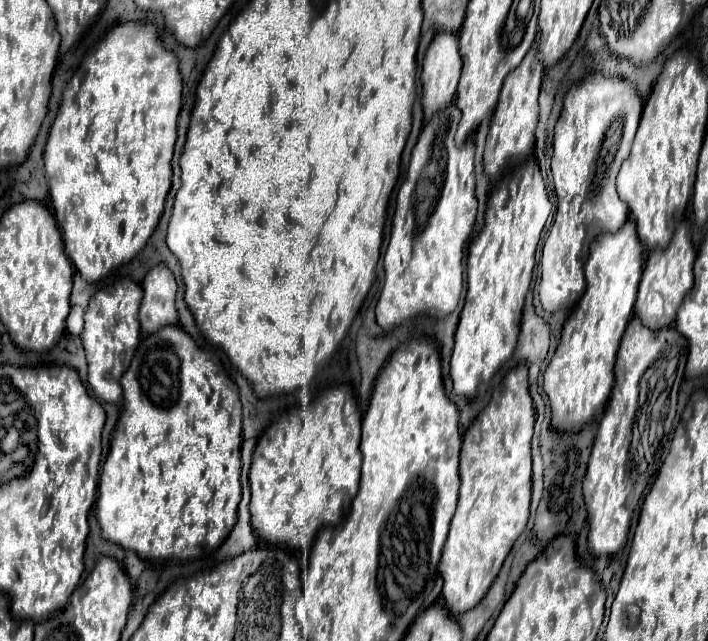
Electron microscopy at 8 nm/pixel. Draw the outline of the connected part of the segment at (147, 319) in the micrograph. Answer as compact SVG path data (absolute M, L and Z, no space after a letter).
M156 265L144 279L144 299L140 307L140 327L144 333L152 335L154 331L176 325L176 281L172 271L166 265Z

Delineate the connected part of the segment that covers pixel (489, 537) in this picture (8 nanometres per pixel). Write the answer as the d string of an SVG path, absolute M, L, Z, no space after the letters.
M526 363L504 379L504 389L488 403L464 435L460 455L460 495L450 533L440 559L444 579L442 599L454 615L476 607L496 579L514 541L526 527L530 513L530 441L534 431L534 403L528 393Z

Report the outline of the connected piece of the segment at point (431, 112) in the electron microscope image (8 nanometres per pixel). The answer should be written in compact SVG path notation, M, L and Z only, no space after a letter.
M440 33L432 39L422 67L422 107L424 119L430 121L438 111L446 109L456 93L462 71L456 33Z

